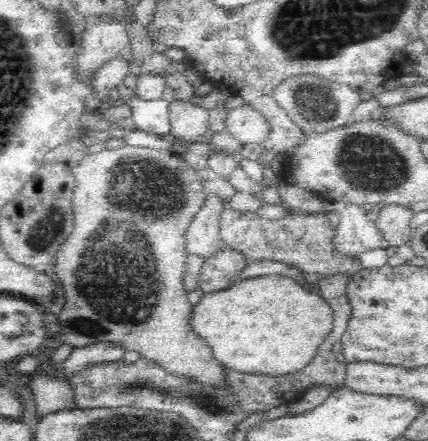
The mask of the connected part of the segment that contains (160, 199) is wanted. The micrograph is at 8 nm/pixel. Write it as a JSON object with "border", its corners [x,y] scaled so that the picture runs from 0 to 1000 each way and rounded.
{"border":[[[285,324],[269,338],[243,338],[217,349],[201,349],[194,361],[173,376],[173,404],[178,424],[171,438],[171,467],[175,508],[168,533],[145,569],[136,571],[126,605],[126,619],[138,628],[140,642],[152,660],[152,694],[136,728],[136,751],[126,769],[152,776],[171,787],[187,787],[201,778],[224,778],[227,771],[278,771],[294,778],[301,796],[322,796],[332,812],[360,814],[379,823],[397,844],[411,850],[453,850],[458,859],[477,868],[505,868],[514,862],[514,823],[498,807],[495,789],[456,753],[446,739],[453,703],[446,685],[435,673],[437,660],[430,651],[432,601],[437,590],[435,519],[439,506],[458,478],[467,474],[477,447],[486,440],[467,415],[458,392],[423,363],[418,351],[383,338],[355,338],[346,333],[304,331]]]}

